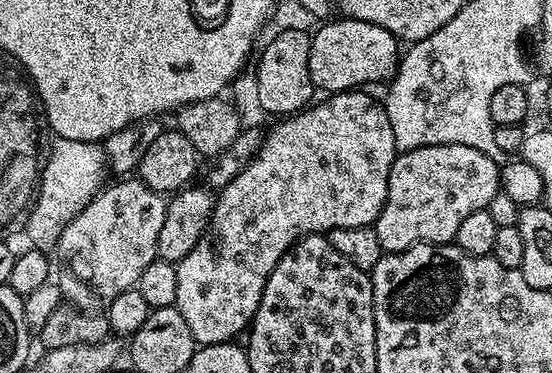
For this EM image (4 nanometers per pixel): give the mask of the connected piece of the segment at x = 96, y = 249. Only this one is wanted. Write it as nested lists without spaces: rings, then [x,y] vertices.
[[[117,179],[111,185],[102,188],[93,202],[83,207],[71,223],[67,223],[55,246],[55,254],[61,260],[61,296],[68,304],[86,311],[108,310],[115,295],[123,295],[123,291],[134,288],[147,263],[158,260],[157,244],[159,230],[163,227],[166,198],[151,191],[151,187],[144,185],[140,179]]]

